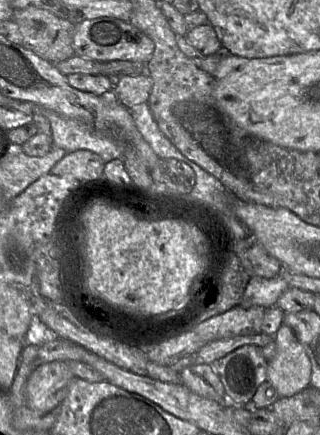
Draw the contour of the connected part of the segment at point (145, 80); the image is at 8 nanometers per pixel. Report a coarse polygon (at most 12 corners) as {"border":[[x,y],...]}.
{"border":[[147,74],[122,76],[114,92],[130,109],[148,102],[152,79]]}

